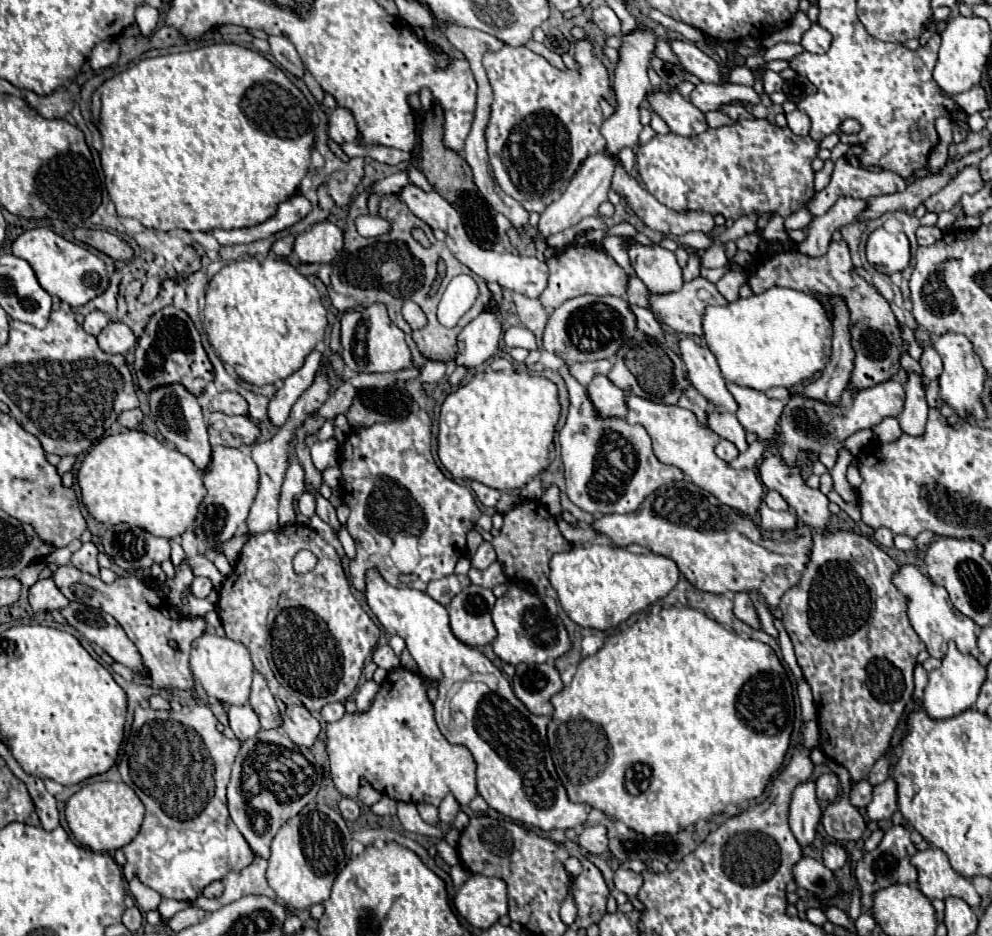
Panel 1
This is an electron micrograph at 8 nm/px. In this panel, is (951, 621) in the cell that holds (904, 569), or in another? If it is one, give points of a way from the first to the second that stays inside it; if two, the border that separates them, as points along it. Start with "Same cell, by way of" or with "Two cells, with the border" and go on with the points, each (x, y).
Same cell, by way of (924, 597)

